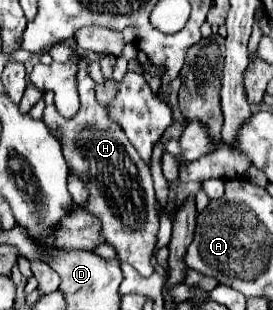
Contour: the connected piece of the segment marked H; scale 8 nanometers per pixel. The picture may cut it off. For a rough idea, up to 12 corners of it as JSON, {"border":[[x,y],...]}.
{"border":[[86,61],[72,119],[44,121],[88,183],[86,209],[142,277],[158,241],[150,167],[96,101]]}

